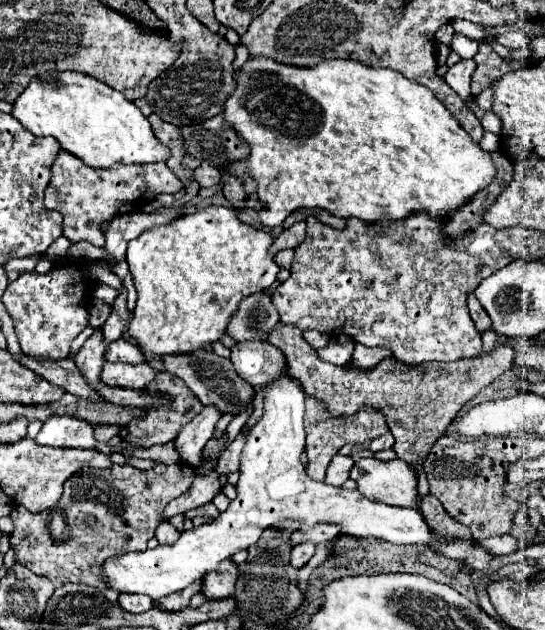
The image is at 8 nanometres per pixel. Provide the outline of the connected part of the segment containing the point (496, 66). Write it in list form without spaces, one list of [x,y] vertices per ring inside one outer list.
[[[486,40],[480,42],[478,54],[474,56],[474,60],[476,60],[478,68],[472,74],[472,96],[478,96],[486,86],[490,86],[492,78],[496,80],[502,74],[525,66],[525,63],[521,61],[507,63],[494,51],[492,44],[488,44]]]

